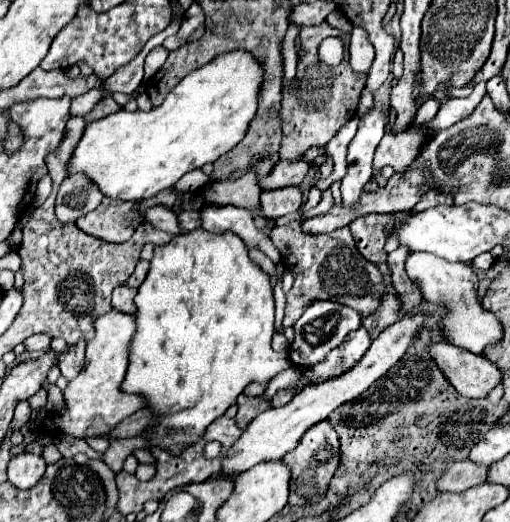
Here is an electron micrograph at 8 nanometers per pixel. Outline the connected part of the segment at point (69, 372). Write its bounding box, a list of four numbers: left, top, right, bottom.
[57,340,85,380]

